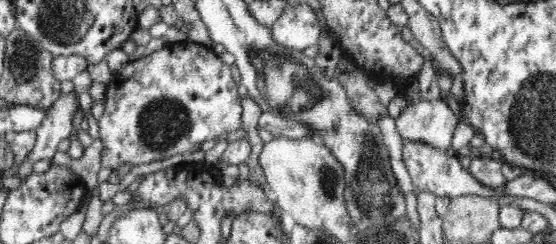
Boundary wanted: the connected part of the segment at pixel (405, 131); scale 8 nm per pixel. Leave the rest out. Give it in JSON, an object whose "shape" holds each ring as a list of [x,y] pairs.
{"shape":[[[444,99],[414,102],[395,119],[397,132],[403,141],[424,141],[447,151],[450,151],[458,123],[458,116]]]}

